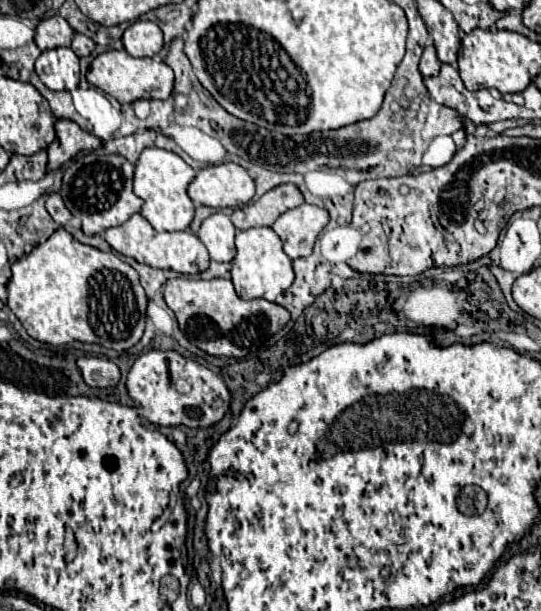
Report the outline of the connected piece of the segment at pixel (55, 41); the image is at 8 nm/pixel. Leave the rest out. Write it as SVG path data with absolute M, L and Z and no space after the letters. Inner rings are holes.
M61 16L45 18L35 28L35 44L39 46L39 50L69 46L73 40L73 34L75 32L71 30L71 26L67 24L65 18L61 18Z

